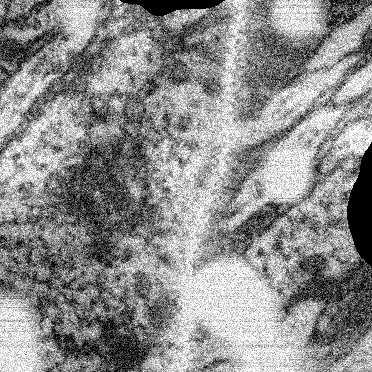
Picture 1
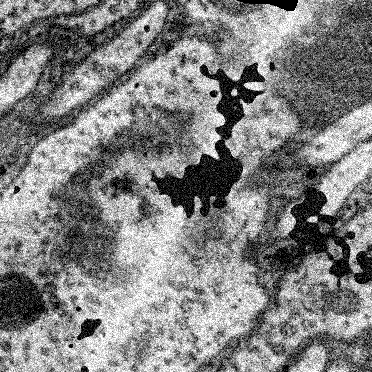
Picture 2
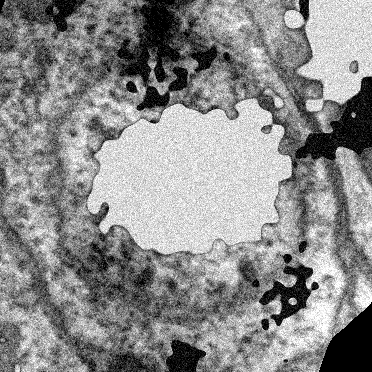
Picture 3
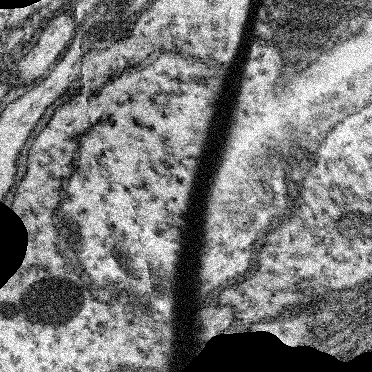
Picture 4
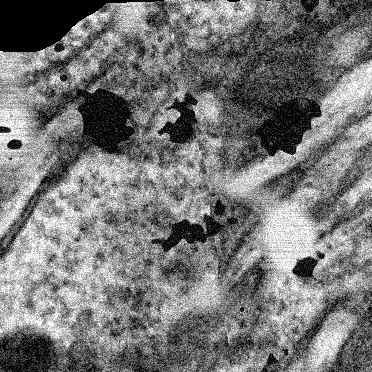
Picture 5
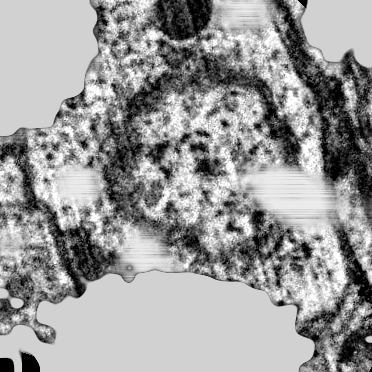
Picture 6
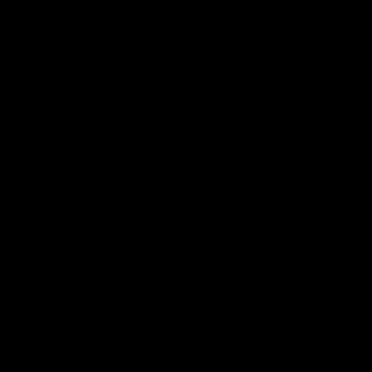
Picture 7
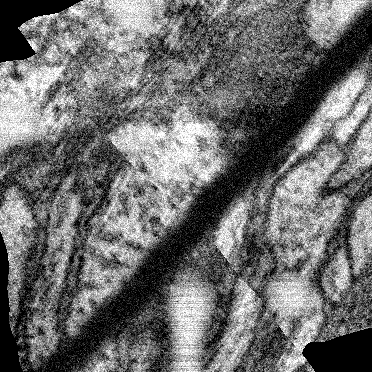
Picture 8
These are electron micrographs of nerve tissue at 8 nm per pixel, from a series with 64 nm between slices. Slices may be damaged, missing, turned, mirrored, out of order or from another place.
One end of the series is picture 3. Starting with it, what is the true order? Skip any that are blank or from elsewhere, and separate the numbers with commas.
3, 4, 6, 2, 1, 5, 8

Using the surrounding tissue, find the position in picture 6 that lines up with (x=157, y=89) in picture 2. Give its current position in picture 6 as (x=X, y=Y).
(x=309, y=232)

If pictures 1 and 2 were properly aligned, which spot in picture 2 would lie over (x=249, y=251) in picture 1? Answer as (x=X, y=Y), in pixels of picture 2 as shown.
(x=273, y=278)

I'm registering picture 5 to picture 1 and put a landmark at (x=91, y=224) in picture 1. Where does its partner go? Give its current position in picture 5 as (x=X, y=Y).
(x=126, y=270)

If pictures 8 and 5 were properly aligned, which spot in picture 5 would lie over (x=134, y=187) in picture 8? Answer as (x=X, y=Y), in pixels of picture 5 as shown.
(x=96, y=178)

